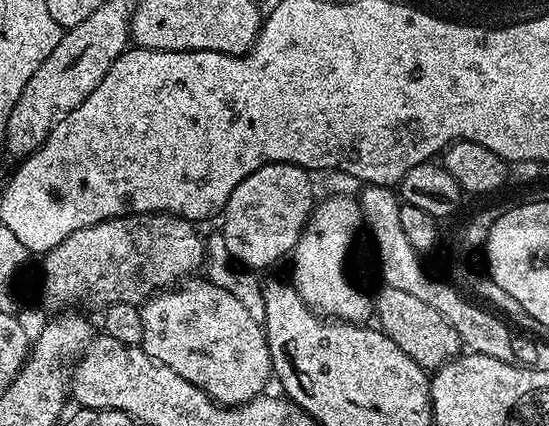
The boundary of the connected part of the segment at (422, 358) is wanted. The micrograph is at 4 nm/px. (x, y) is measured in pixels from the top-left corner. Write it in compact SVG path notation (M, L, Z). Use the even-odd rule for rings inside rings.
M381 285L379 289L376 298L374 294L374 318L380 321L377 322L378 329L390 336L390 340L394 340L394 344L398 344L398 348L402 348L402 352L414 360L414 364L435 372L461 353L462 343L458 332L454 332L451 324L439 312L434 312L430 304L401 292L399 288Z

